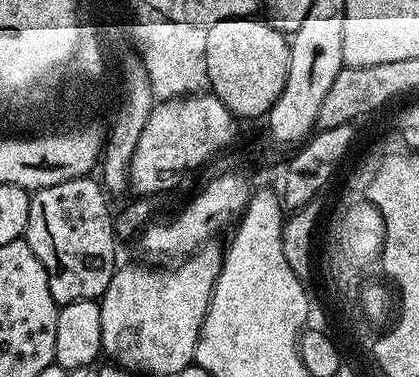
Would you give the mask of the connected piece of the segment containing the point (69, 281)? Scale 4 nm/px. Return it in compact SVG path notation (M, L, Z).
M84 177L61 181L57 185L49 185L31 195L29 205L29 221L25 238L29 249L37 253L37 261L45 265L45 273L49 277L49 293L53 293L53 301L60 305L81 301L82 299L98 300L105 293L109 281L115 278L115 224L112 208L107 208L109 196L98 178Z

